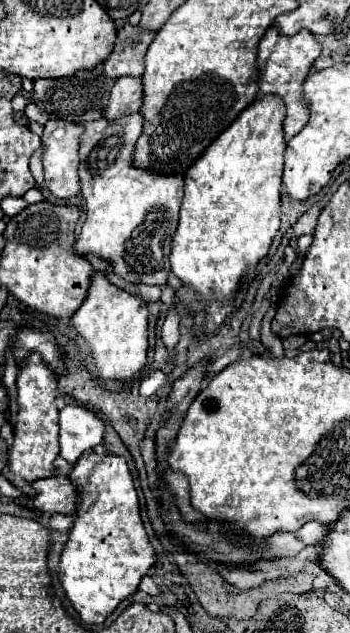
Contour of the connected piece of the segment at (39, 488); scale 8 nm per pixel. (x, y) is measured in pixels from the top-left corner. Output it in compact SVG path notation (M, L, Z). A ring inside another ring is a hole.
M67 474L51 476L33 482L35 496L21 500L25 506L35 506L41 512L51 514L75 514L79 502L79 488L69 480Z

